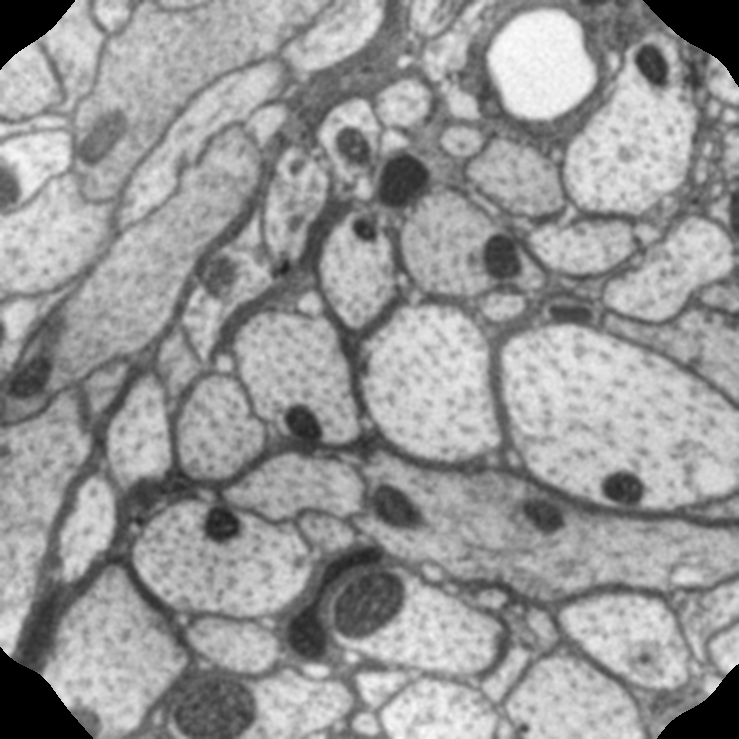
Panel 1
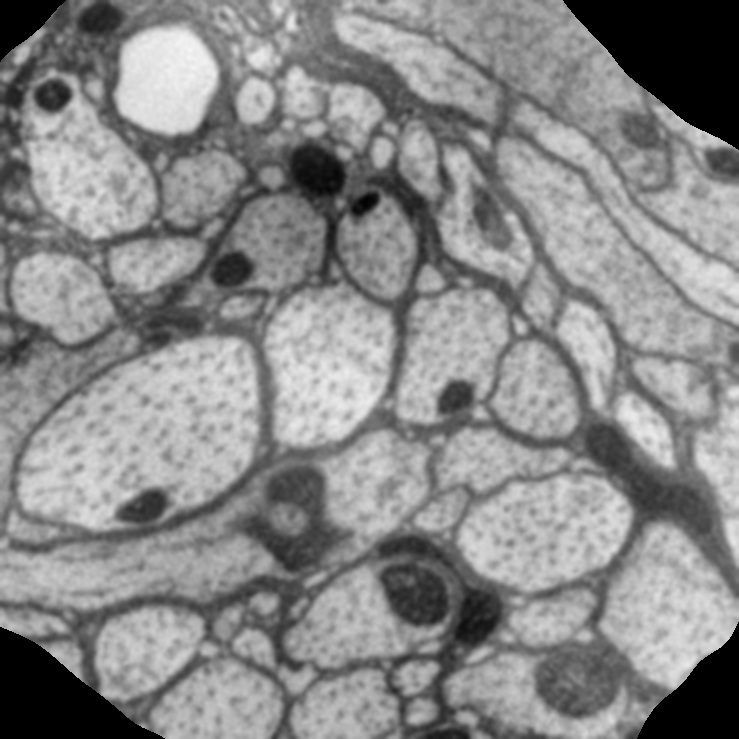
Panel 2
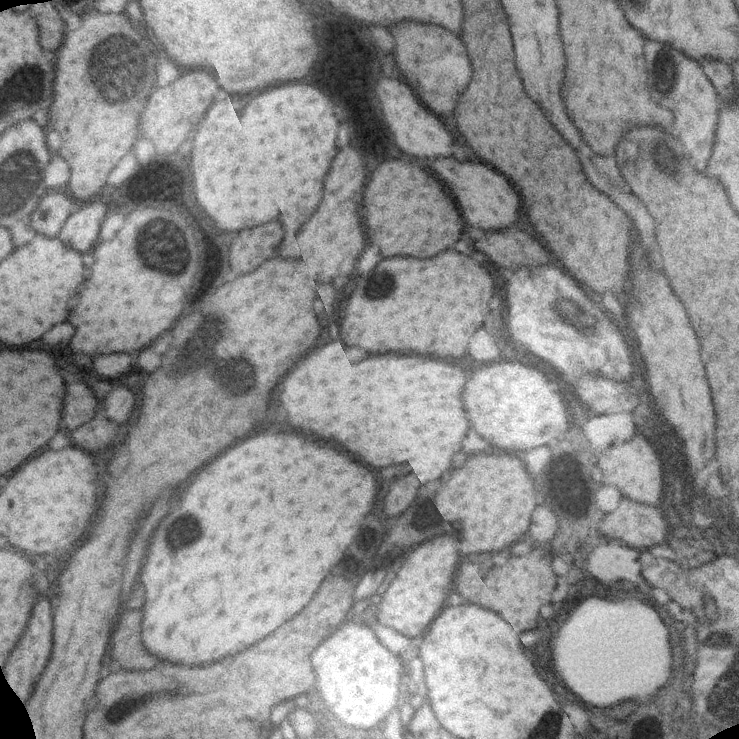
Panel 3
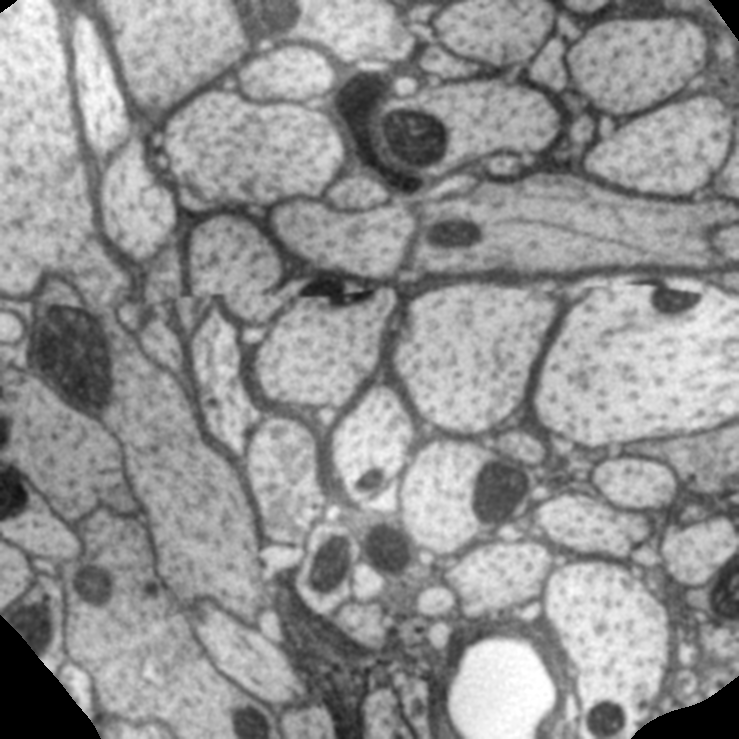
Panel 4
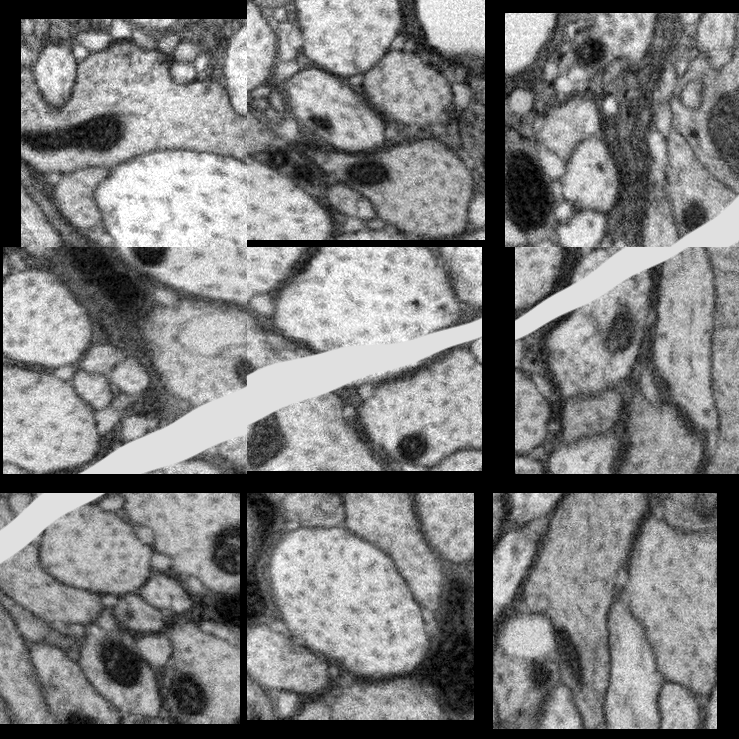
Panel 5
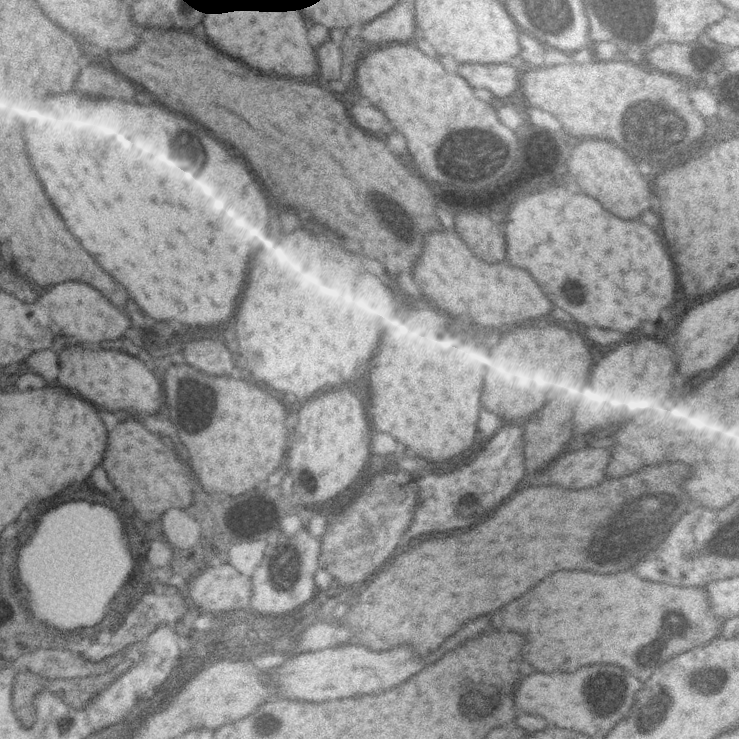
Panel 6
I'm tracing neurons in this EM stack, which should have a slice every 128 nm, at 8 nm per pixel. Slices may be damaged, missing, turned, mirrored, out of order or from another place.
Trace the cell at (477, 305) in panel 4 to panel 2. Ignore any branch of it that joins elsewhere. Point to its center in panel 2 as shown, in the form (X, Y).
(330, 350)

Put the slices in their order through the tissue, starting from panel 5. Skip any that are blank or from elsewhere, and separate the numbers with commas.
5, 3, 2, 1, 6, 4

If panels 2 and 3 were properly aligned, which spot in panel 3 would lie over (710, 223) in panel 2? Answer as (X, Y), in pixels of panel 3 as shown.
(604, 90)

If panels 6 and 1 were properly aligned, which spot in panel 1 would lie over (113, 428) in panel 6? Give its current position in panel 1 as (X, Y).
(566, 208)

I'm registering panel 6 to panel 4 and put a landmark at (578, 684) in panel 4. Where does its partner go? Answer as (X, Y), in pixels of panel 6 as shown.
(19, 506)

